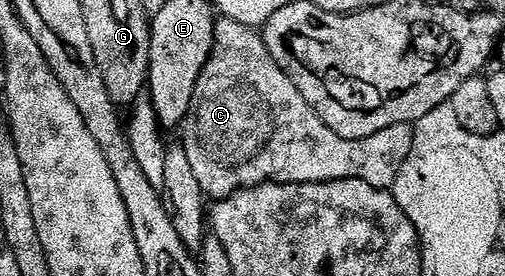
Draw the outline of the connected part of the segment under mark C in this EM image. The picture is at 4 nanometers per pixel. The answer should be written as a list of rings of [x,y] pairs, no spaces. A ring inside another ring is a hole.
[[[224,16],[217,18],[211,56],[199,76],[199,84],[195,84],[191,108],[179,133],[199,188],[213,200],[264,182],[334,182],[358,178],[372,186],[389,188],[413,147],[413,126],[408,122],[383,128],[383,132],[375,132],[375,136],[360,138],[357,142],[331,132],[319,120],[315,108],[303,100],[299,88],[291,84],[283,68],[271,60],[264,37],[254,27]]]

